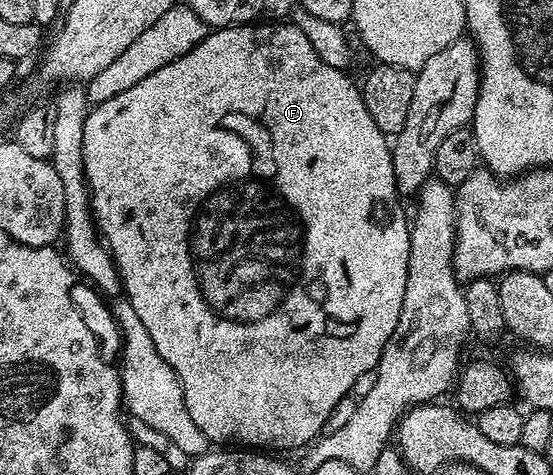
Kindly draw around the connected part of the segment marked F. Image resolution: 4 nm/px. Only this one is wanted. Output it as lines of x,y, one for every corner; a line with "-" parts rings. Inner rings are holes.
263,21
257,25
220,27
211,30
207,34
206,39
200,41
200,45
196,45
188,53
184,53
184,57
164,65
164,69
156,69
156,73
152,73
148,77
144,77
144,81
132,85
132,89
124,89
124,93
112,97
112,101
104,101
97,104
84,121
84,169
86,170
86,184
90,187
90,198
92,200
92,210
96,226
104,236
104,242
110,254
114,257
114,264
118,267
118,276
122,279
124,298
130,302
132,309
136,309
136,314
140,316
140,321
144,321
144,329
148,329
148,337
152,337
152,345
156,345
156,353
160,353
160,357
164,357
164,361
168,361
168,365
172,365
172,369
184,389
184,405
188,405
188,414
192,416
192,421
196,421
198,428
206,434
207,440
211,444
241,445
246,449
273,449
278,453
286,453
282,451
290,451
293,447
303,446
302,448
305,448
307,445
313,444
323,434
324,428
322,426
329,421
330,414
338,407
338,402
345,395
349,396
353,392
356,380
362,374
377,368
384,345
392,337
392,333
396,329
396,321
400,321
400,309
404,305
404,289
408,281
411,224
408,222
407,212
405,215
402,212
401,205
398,204
400,199
396,177
394,176
394,157
388,137
372,121
372,116
368,113
365,97
362,95
359,84
357,82
354,84
346,74
347,72
343,68
333,67
332,65
327,65
324,61
320,61
320,57
316,54
316,49
312,49
308,37
304,37
304,33
300,33
300,29
294,26
293,22
-
190,235
210,235
210,303
206,300
206,295
202,292
201,285
198,284
198,271
194,268
193,257
190,256
-
293,259
298,262
298,280
295,283
286,284
281,279
281,275
285,273
286,266
-
233,303
247,303
248,306
254,307
254,311
258,315
265,313
265,303
270,307
275,307
271,309
270,315
264,316
263,319
242,320
234,319
233,313
230,312
230,306

